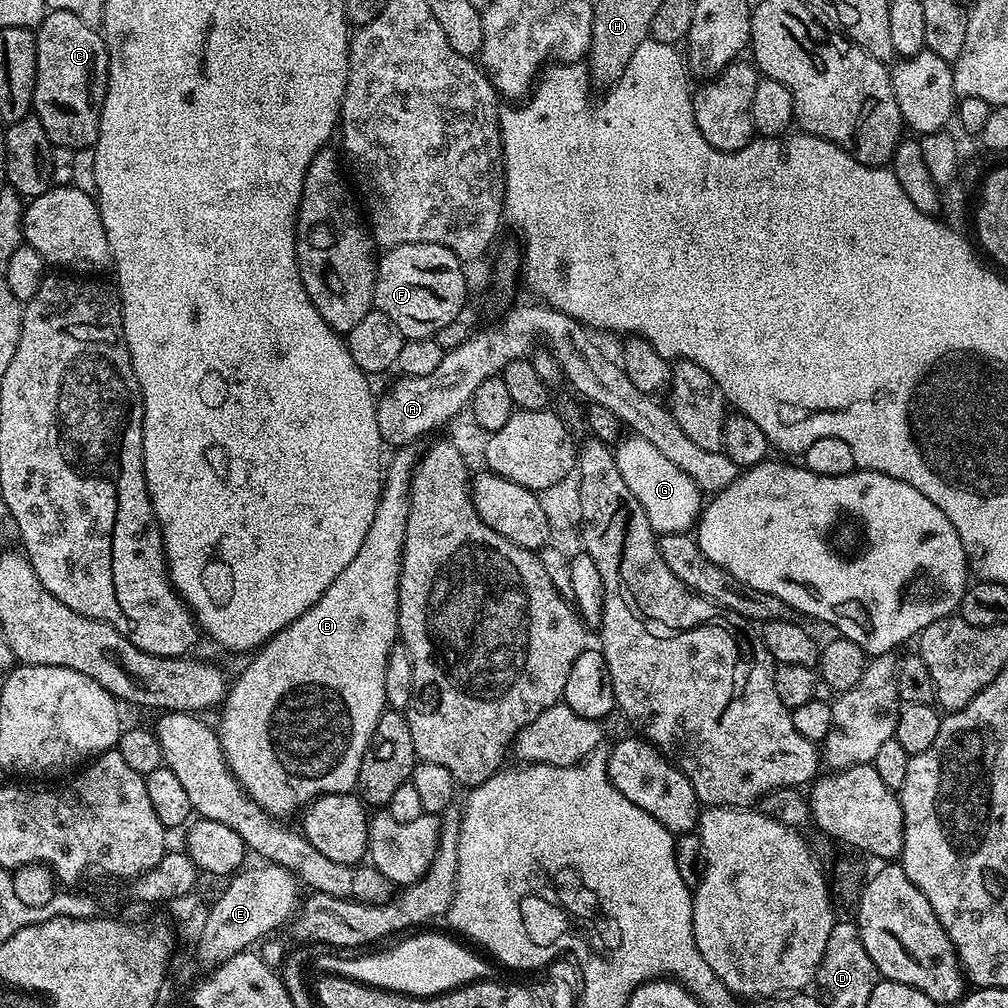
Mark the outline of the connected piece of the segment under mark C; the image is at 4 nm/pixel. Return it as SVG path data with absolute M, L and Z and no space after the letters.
M49 11L45 15L44 21L41 22L39 28L35 29L36 34L36 81L34 82L34 94L32 95L32 112L42 122L42 126L46 130L48 140L57 148L90 148L93 147L98 138L98 130L100 129L100 111L104 105L104 99L108 93L108 48L104 44L104 37L97 29L86 26L86 22L82 22L82 18L74 18L74 14L69 12Z

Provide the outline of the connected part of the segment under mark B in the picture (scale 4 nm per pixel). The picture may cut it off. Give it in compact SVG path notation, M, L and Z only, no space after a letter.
M400 446L395 449L392 461L387 461L382 472L382 483L380 486L380 497L378 498L378 510L374 510L374 522L370 522L370 530L366 530L366 539L358 554L354 554L354 562L330 582L330 590L302 614L290 626L286 626L278 634L270 637L264 645L255 649L252 661L240 672L240 677L231 681L230 687L224 697L224 703L219 709L220 724L218 723L218 735L220 745L224 751L224 761L234 774L234 778L254 798L254 802L277 818L292 816L308 807L312 801L326 794L338 794L339 792L352 792L357 787L360 779L360 767L362 758L366 754L366 746L374 734L374 726L378 726L378 718L386 711L384 699L386 698L386 662L390 658L393 648L398 644L398 633L400 631L400 571L402 570L402 554L406 542L406 522L410 510L410 490L412 489L412 473L416 471L418 459L417 449L412 446Z

